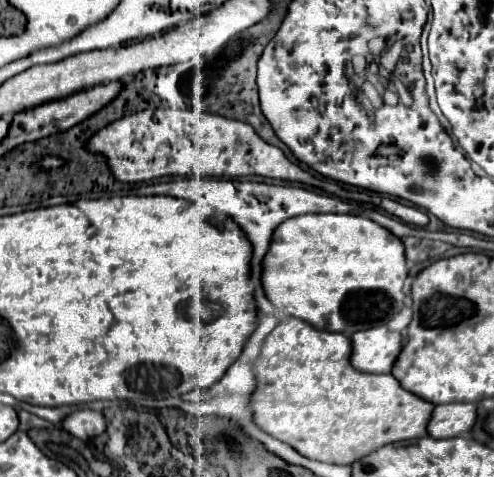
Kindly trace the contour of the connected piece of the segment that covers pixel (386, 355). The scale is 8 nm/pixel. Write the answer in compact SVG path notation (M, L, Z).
M385 326L351 334L351 364L359 372L373 374L391 372L399 350L401 350L399 332L391 332Z

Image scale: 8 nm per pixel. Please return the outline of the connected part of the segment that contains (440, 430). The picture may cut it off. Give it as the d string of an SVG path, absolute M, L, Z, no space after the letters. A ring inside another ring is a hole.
M453 402L435 406L427 424L427 434L433 438L453 438L461 432L471 430L475 422L475 404L471 402Z

